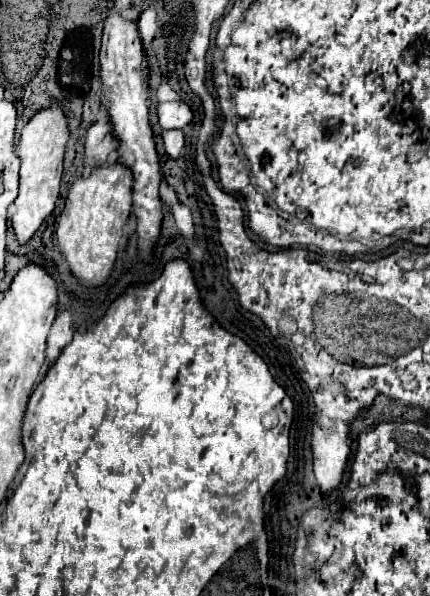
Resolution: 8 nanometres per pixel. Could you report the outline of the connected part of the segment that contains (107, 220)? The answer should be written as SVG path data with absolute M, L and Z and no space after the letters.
M114 162L92 168L88 176L78 176L70 186L66 206L58 220L56 236L70 272L80 280L82 286L100 286L110 276L122 238L122 226L132 212L132 184L132 170L122 162Z

